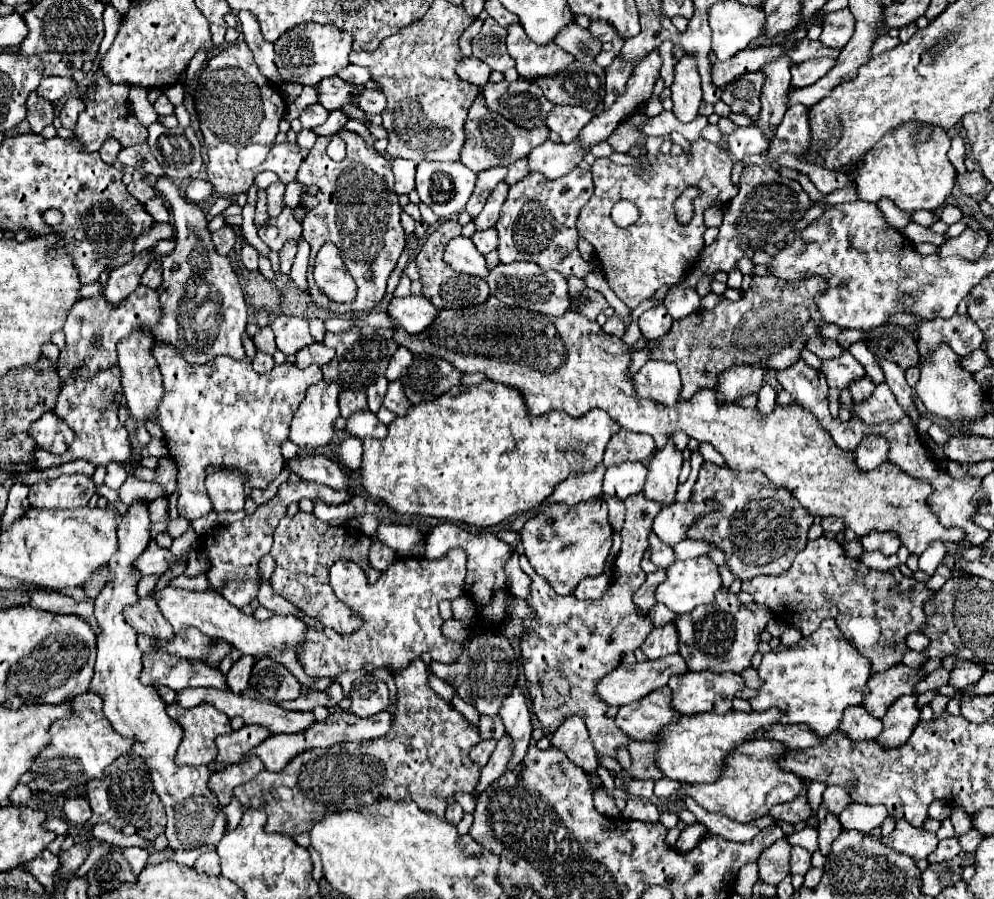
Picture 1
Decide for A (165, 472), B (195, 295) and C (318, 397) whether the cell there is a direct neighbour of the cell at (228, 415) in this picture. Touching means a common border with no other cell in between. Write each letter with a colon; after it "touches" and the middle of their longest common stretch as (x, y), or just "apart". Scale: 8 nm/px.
A: touches (177, 470)
B: touches (198, 364)
C: touches (299, 406)

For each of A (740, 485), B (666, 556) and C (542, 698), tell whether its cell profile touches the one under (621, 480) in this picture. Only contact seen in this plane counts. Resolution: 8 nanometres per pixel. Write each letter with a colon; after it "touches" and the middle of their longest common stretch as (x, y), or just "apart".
A: apart
B: apart
C: touches (633, 494)

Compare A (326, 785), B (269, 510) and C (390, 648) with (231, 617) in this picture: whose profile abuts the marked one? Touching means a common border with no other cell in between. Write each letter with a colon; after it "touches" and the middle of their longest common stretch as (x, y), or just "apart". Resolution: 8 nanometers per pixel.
A: apart
B: touches (225, 598)
C: touches (302, 638)

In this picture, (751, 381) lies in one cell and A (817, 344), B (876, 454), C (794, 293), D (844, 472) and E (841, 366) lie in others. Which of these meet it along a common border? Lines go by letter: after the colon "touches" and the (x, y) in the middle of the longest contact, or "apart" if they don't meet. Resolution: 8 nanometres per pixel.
A: apart
B: apart
C: touches (736, 365)
D: touches (719, 402)
E: apart

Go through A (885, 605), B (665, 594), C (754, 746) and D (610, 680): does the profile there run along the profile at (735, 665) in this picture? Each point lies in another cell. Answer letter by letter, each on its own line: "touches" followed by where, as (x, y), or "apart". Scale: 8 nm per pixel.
A: touches (766, 607)
B: touches (701, 604)
C: apart
D: touches (682, 661)

